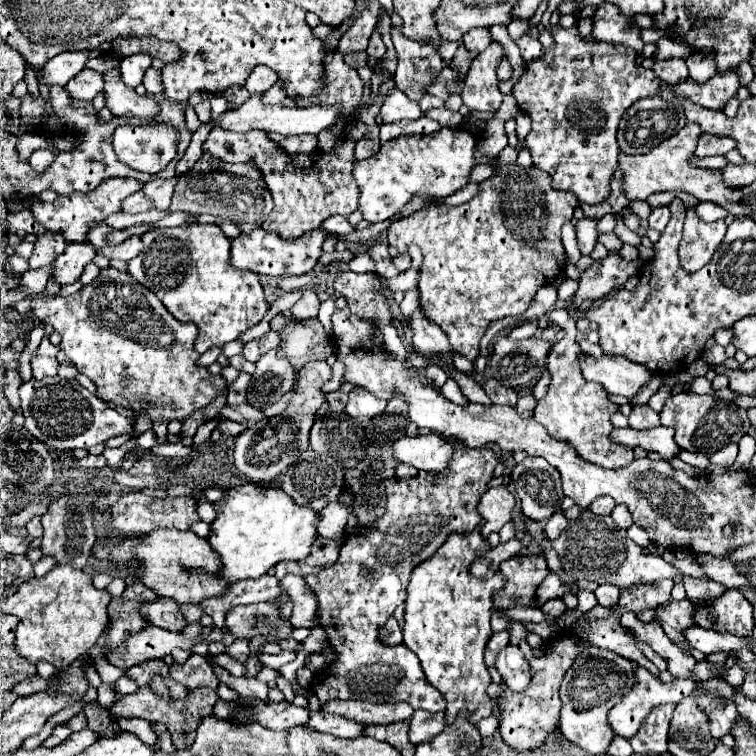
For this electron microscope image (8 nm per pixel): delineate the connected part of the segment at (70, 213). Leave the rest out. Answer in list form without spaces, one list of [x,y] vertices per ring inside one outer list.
[[[118,176],[106,178],[106,180],[102,180],[102,184],[96,190],[92,190],[88,194],[74,192],[70,196],[58,196],[54,202],[36,202],[32,206],[32,214],[40,226],[44,226],[50,232],[60,232],[66,238],[66,242],[70,242],[70,244],[72,242],[86,242],[92,222],[106,220],[110,214],[120,212],[124,198],[142,190],[142,186],[144,186],[142,182],[130,180],[130,178],[118,178]]]

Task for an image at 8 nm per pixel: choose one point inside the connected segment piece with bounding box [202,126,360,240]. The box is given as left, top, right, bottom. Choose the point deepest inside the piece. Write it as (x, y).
(306, 189)

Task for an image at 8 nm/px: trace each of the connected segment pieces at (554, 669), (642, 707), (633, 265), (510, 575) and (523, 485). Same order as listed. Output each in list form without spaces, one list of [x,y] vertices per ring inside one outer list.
[[[560,631],[558,634],[560,642],[554,642],[554,648],[544,648],[540,650],[538,656],[532,654],[526,639],[520,642],[519,648],[522,650],[530,665],[532,672],[532,682],[530,688],[524,692],[516,693],[506,688],[503,698],[500,698],[500,704],[495,707],[496,716],[498,716],[498,732],[502,740],[514,748],[516,752],[526,752],[532,748],[538,748],[540,744],[546,742],[548,734],[552,734],[560,726],[560,684],[566,674],[566,670],[572,666],[572,660],[578,658],[578,644],[574,642],[574,634],[570,631]]]
[[[640,668],[640,674],[636,674],[634,690],[632,690],[626,698],[622,698],[620,704],[616,704],[616,706],[610,710],[610,714],[608,714],[608,724],[610,724],[610,728],[614,730],[614,734],[618,734],[618,736],[622,736],[622,738],[632,738],[632,736],[638,732],[642,720],[650,714],[650,710],[652,710],[654,706],[666,704],[666,702],[678,704],[682,698],[690,696],[690,694],[694,692],[694,688],[696,688],[694,680],[680,680],[680,678],[676,678],[676,680],[672,680],[672,682],[666,682],[666,684],[664,684],[664,682],[660,682],[656,676],[652,676],[646,668]]]
[[[608,254],[604,260],[596,260],[586,272],[580,276],[580,288],[574,296],[574,306],[580,308],[580,304],[588,298],[598,300],[606,296],[612,288],[622,286],[628,276],[636,276],[640,272],[642,262],[624,262],[618,254]]]
[[[514,556],[502,562],[500,572],[506,576],[506,586],[494,594],[494,608],[512,608],[514,604],[528,606],[550,570],[544,556]]]
[[[528,456],[512,470],[512,482],[524,516],[544,522],[548,516],[560,512],[564,500],[560,476],[546,460]]]

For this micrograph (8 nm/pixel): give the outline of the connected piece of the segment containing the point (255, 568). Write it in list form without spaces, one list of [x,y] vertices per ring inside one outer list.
[[[244,484],[230,488],[214,502],[216,518],[210,524],[208,542],[220,556],[220,576],[232,584],[246,578],[258,578],[282,560],[302,560],[310,554],[310,544],[316,540],[318,514],[290,500],[280,488],[258,488]]]

